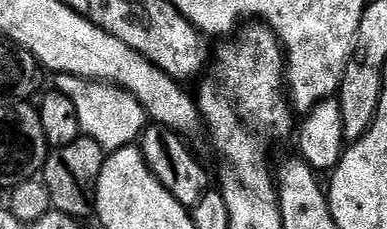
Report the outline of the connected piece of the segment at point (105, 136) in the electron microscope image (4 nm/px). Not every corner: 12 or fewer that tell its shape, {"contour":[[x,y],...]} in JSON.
{"contour":[[62,74],[82,135],[110,154],[149,117],[124,88]]}

